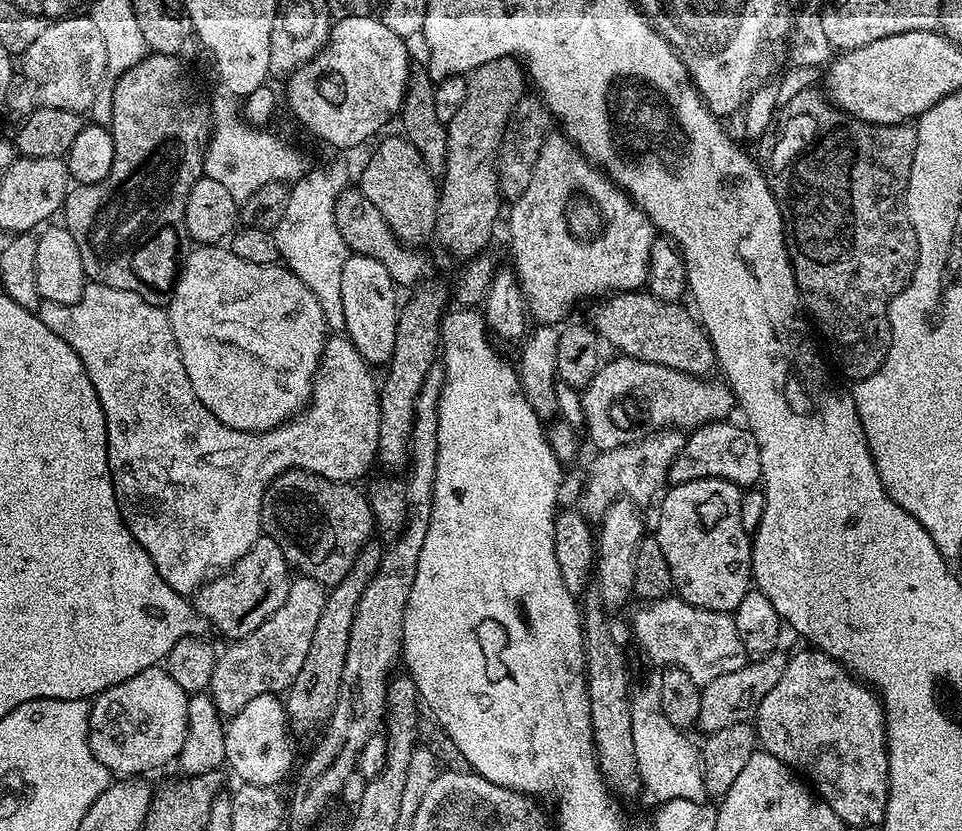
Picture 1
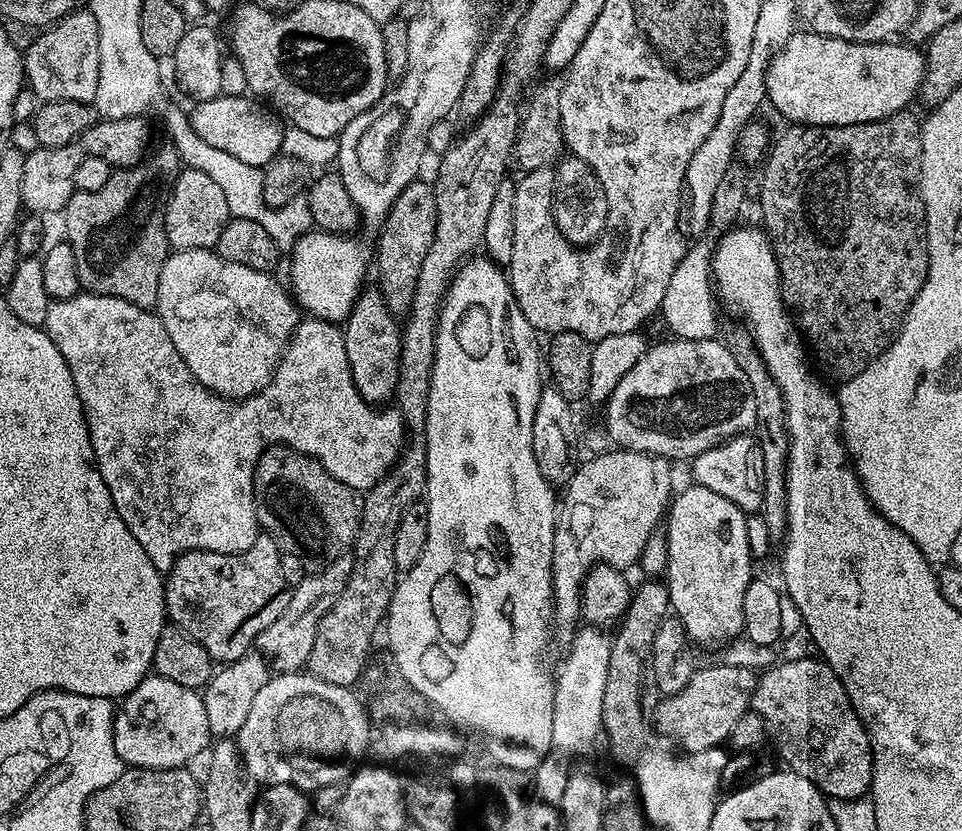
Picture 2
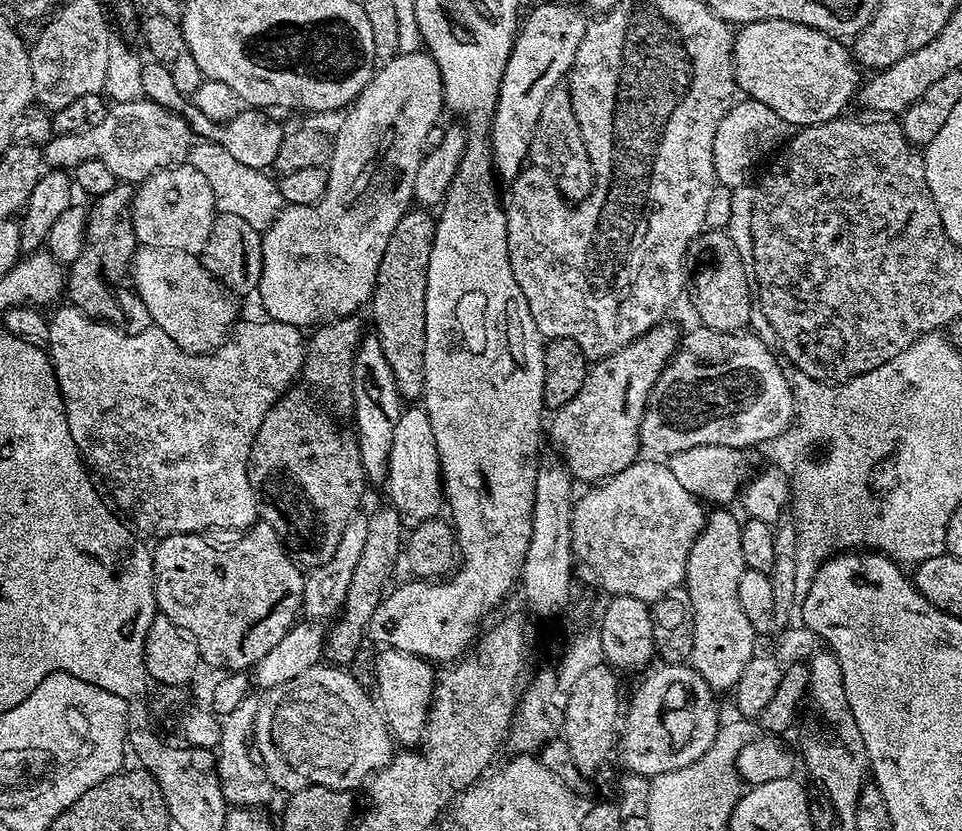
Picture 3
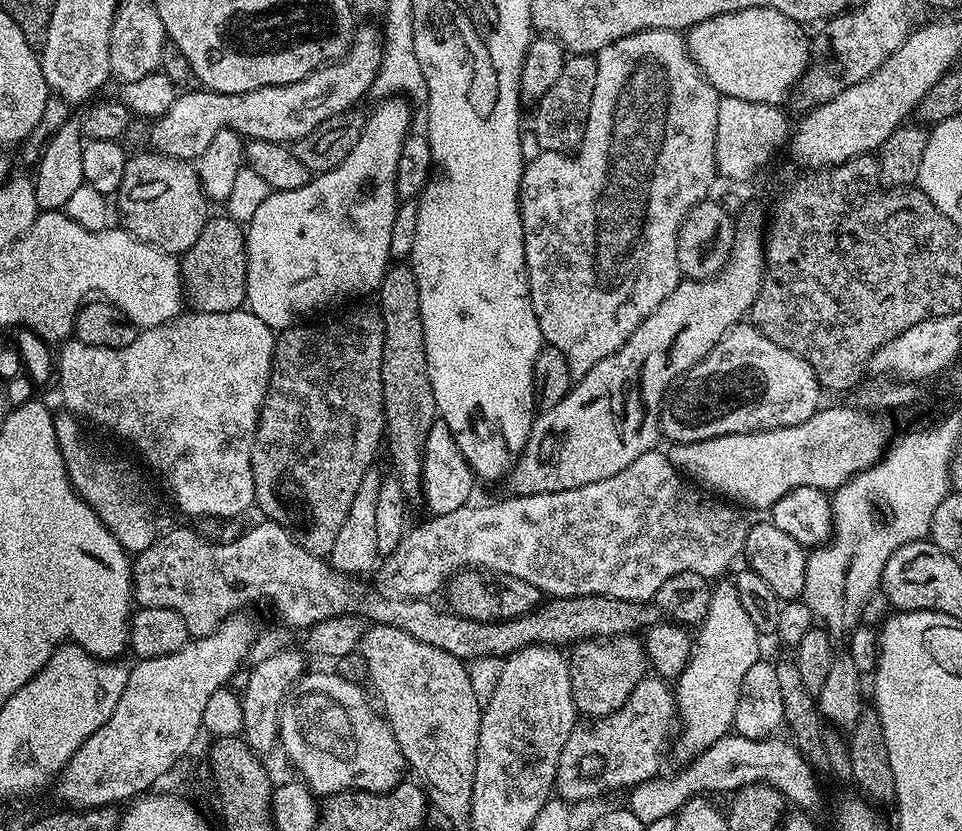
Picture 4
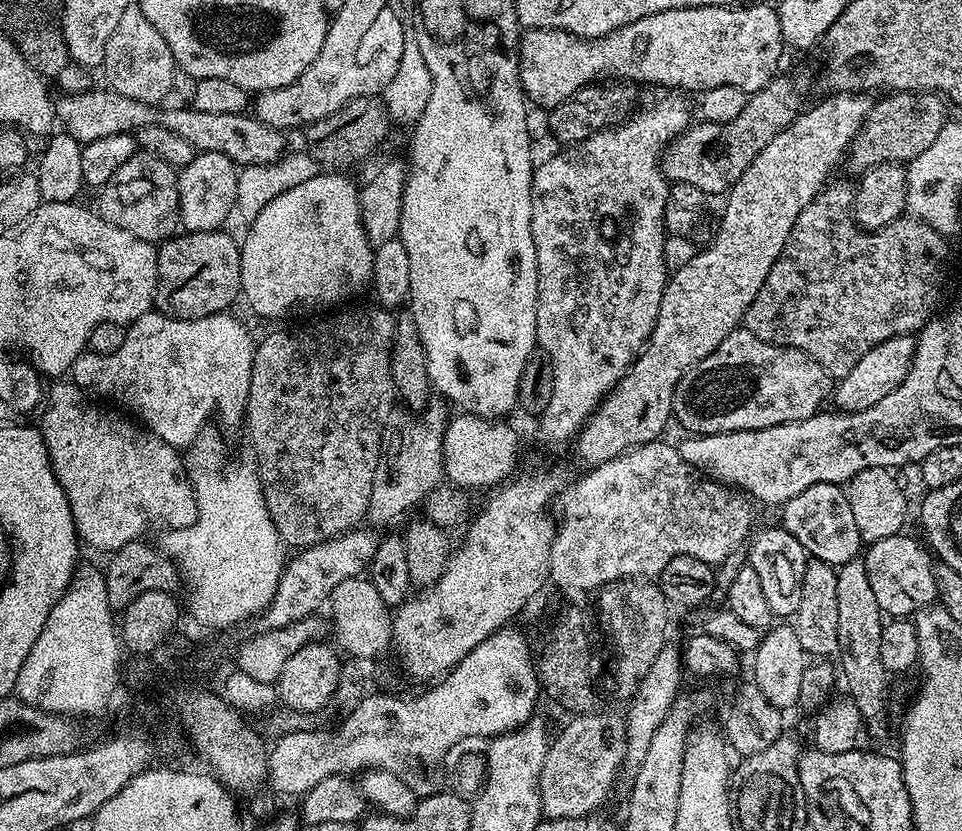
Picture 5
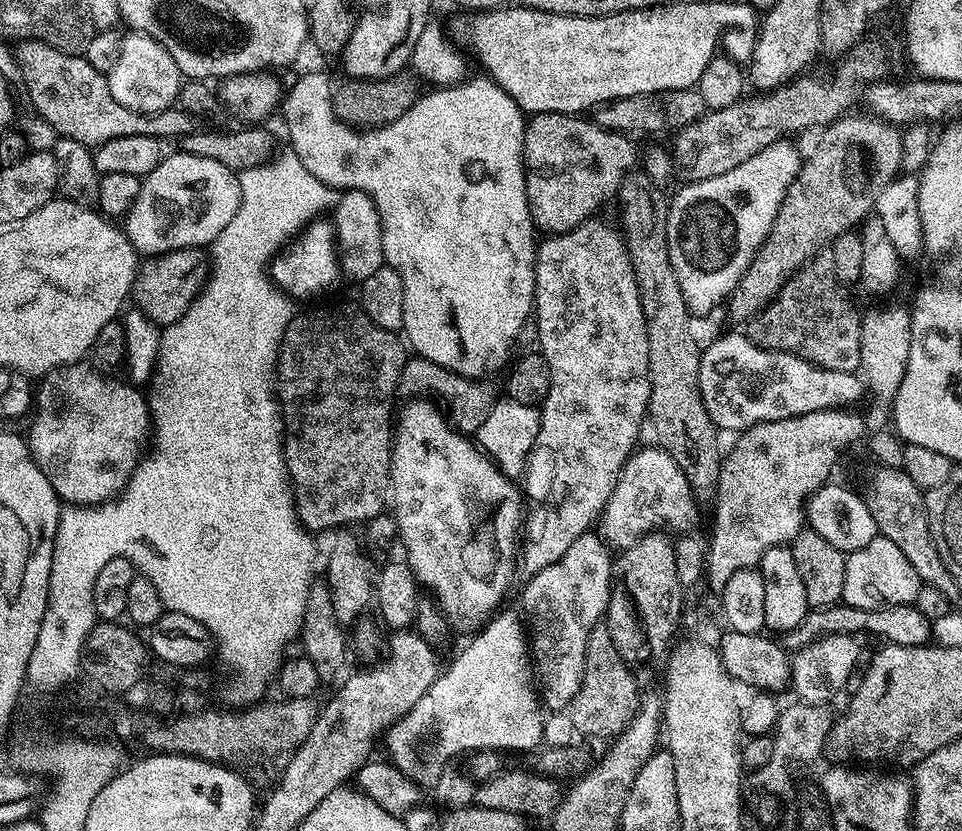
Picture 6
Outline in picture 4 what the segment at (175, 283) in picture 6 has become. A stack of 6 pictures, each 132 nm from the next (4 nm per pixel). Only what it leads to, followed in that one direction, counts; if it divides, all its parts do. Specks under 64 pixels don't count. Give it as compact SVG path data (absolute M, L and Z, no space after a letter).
M227 214L213 215L206 222L202 234L198 234L198 242L183 253L180 260L180 274L184 281L186 300L197 312L235 312L246 304L246 274L248 273L248 250L246 232L241 221L232 219Z

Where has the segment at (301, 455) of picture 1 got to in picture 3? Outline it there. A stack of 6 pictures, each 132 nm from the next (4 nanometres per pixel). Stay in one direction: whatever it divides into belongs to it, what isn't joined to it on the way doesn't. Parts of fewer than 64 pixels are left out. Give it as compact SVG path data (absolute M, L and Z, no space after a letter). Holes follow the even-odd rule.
M71 306L57 307L52 320L46 324L46 351L49 360L52 361L52 369L58 378L60 393L64 399L66 410L66 422L70 426L70 438L78 446L81 456L84 457L85 465L101 481L112 487L111 499L116 499L115 507L130 521L131 527L137 533L145 537L159 538L161 536L173 536L183 532L194 532L197 534L207 533L207 528L240 528L245 527L244 520L251 521L254 516L251 507L244 508L244 496L246 500L246 457L252 448L254 438L262 426L262 418L274 407L277 400L293 387L294 381L299 377L300 367L304 365L304 354L306 351L306 336L301 329L290 326L286 322L278 322L267 318L260 320L248 320L237 323L231 329L230 335L220 347L213 352L183 352L166 334L158 327L142 330L142 334L127 336L124 332L117 330L113 324L106 324L102 320L94 320L82 310ZM408 406L401 411L398 418L398 426L394 426L394 446L390 446L390 458L388 459L388 479L386 489L391 507L400 513L401 517L409 521L419 522L439 517L442 512L444 498L444 477L440 470L438 458L438 446L434 446L434 430L430 430L430 418L423 407Z

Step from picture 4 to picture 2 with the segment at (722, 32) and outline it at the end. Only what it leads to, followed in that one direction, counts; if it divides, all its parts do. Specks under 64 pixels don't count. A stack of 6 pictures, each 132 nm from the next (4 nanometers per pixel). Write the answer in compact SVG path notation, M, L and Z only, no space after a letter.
M797 30L784 44L783 48L772 57L768 70L764 73L767 103L773 104L782 115L796 126L818 124L827 126L850 126L865 124L903 112L911 100L917 99L924 81L926 56L919 47L911 43L881 42L878 44L859 44L842 38L830 38L817 32Z

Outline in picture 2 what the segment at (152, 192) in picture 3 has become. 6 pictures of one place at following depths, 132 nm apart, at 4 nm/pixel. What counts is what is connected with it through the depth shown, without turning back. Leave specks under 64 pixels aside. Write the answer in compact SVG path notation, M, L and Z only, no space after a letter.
M184 168L180 171L164 206L164 229L169 245L173 249L215 249L218 238L229 219L222 189L207 174L202 174L202 170L193 168Z

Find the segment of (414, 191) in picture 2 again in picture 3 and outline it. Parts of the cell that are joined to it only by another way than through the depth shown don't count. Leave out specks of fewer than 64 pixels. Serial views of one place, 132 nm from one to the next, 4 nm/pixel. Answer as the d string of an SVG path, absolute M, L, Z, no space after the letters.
M413 207L394 226L378 278L372 291L370 309L374 334L382 342L386 362L394 370L401 397L416 402L424 395L424 347L426 346L426 278L430 266L430 250L436 233L436 220L431 211Z

